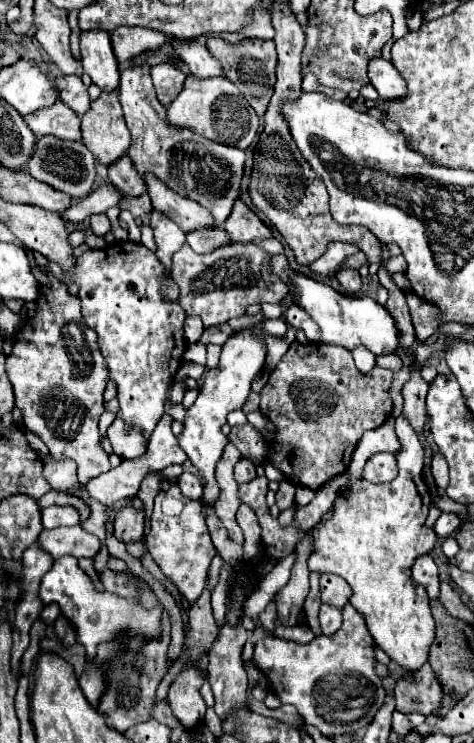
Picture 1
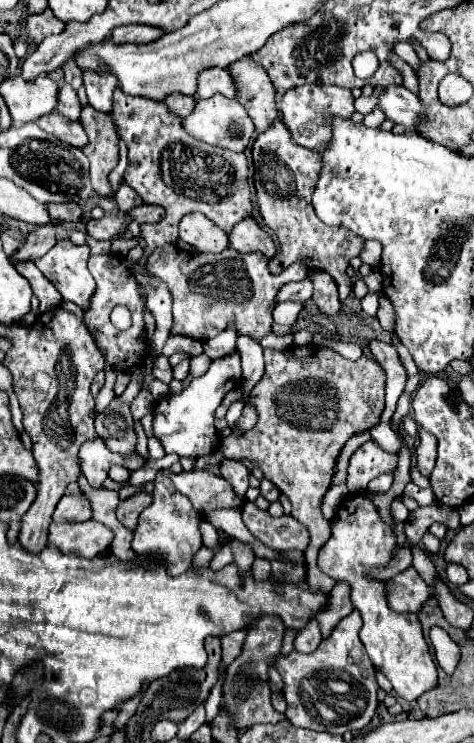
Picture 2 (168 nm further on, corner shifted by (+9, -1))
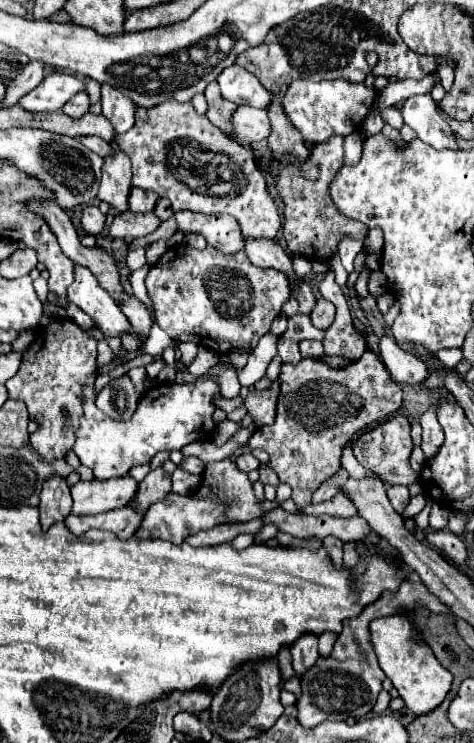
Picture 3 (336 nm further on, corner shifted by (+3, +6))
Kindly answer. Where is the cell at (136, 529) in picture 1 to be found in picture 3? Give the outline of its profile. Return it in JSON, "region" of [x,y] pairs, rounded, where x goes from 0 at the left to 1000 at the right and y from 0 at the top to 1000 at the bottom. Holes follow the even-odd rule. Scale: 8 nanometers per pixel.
{"region":[[[342,630],[316,633],[312,641],[291,651],[287,673],[278,673],[278,678],[270,678],[270,681],[308,692],[308,684],[325,676],[346,673],[354,662],[359,662],[359,641],[346,638]]]}

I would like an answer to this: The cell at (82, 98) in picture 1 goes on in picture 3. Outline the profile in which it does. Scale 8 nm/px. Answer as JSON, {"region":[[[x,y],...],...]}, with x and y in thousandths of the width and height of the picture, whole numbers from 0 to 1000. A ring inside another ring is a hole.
{"region":[[[165,124],[160,129],[152,129],[152,135],[143,135],[143,140],[135,140],[131,151],[143,153],[148,159],[169,159],[186,151],[186,143],[190,143],[190,132],[181,124]]]}

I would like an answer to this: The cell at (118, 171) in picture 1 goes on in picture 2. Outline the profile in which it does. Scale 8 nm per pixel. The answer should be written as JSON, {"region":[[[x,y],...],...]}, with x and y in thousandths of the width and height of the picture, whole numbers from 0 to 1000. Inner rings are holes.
{"region":[[[257,246],[253,249],[253,254],[245,257],[245,262],[241,262],[241,271],[249,273],[249,281],[253,284],[262,284],[262,287],[270,287],[278,279],[291,279],[291,276],[300,276],[300,268],[287,268],[291,262],[283,260],[283,254],[278,252],[270,252],[266,246]]]}

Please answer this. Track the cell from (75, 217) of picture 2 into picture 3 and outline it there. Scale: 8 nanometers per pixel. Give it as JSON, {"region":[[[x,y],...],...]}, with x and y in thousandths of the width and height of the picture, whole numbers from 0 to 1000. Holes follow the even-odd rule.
{"region":[[[186,275],[177,283],[173,283],[173,288],[169,288],[169,301],[173,301],[173,307],[181,307],[181,312],[186,315],[211,315],[215,310],[219,310],[219,288],[211,285],[211,280],[207,277],[198,277],[198,275]]]}

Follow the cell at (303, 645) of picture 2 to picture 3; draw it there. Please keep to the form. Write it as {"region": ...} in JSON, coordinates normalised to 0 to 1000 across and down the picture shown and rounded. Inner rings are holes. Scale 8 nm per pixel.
{"region":[[[633,856],[633,861],[624,861],[612,872],[616,878],[616,888],[620,888],[620,902],[624,910],[637,910],[667,888],[671,888],[671,856]]]}

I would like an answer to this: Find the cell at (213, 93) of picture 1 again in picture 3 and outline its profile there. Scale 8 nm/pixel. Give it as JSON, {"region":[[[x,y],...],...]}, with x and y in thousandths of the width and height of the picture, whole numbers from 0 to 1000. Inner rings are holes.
{"region":[[[502,143],[498,151],[485,156],[489,170],[489,186],[498,191],[549,191],[570,180],[570,164],[561,156],[561,148],[532,145],[532,143]]]}

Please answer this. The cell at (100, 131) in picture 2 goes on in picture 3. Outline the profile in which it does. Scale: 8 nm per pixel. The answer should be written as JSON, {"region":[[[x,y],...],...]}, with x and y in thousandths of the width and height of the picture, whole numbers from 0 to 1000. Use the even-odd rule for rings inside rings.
{"region":[[[232,188],[241,207],[219,215],[215,226],[215,245],[207,269],[228,272],[249,285],[270,283],[270,261],[274,261],[274,242],[278,242],[278,223],[270,215],[270,207],[253,205],[253,197],[245,188]]]}

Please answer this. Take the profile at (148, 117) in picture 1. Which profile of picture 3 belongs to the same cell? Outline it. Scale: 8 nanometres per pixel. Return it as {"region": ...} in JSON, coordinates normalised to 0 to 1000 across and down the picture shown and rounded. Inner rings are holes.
{"region":[[[346,137],[329,145],[287,145],[287,167],[266,178],[245,183],[253,199],[278,215],[278,250],[321,256],[342,266],[363,272],[363,283],[405,283],[430,288],[485,288],[502,296],[511,315],[523,318],[582,318],[591,310],[591,283],[561,256],[557,237],[540,229],[532,202],[506,197],[498,188],[481,186],[464,172],[443,167],[435,156],[418,156],[401,137]]]}

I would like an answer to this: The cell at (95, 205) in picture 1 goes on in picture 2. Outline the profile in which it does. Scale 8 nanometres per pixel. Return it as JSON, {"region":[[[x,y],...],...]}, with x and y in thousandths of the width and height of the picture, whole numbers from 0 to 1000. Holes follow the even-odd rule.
{"region":[[[101,300],[101,303],[84,303],[76,306],[68,314],[59,314],[51,330],[42,338],[34,338],[21,349],[25,351],[76,351],[84,349],[89,343],[97,343],[105,338],[110,330],[118,330],[118,322],[114,322],[114,303]]]}

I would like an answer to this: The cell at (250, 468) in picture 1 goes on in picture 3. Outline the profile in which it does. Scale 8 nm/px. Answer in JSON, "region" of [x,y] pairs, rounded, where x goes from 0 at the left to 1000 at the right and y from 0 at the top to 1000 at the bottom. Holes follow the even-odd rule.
{"region":[[[511,608],[502,611],[498,616],[498,627],[511,633],[511,635],[527,635],[527,633],[540,633],[549,627],[544,616],[536,616],[527,608]]]}

